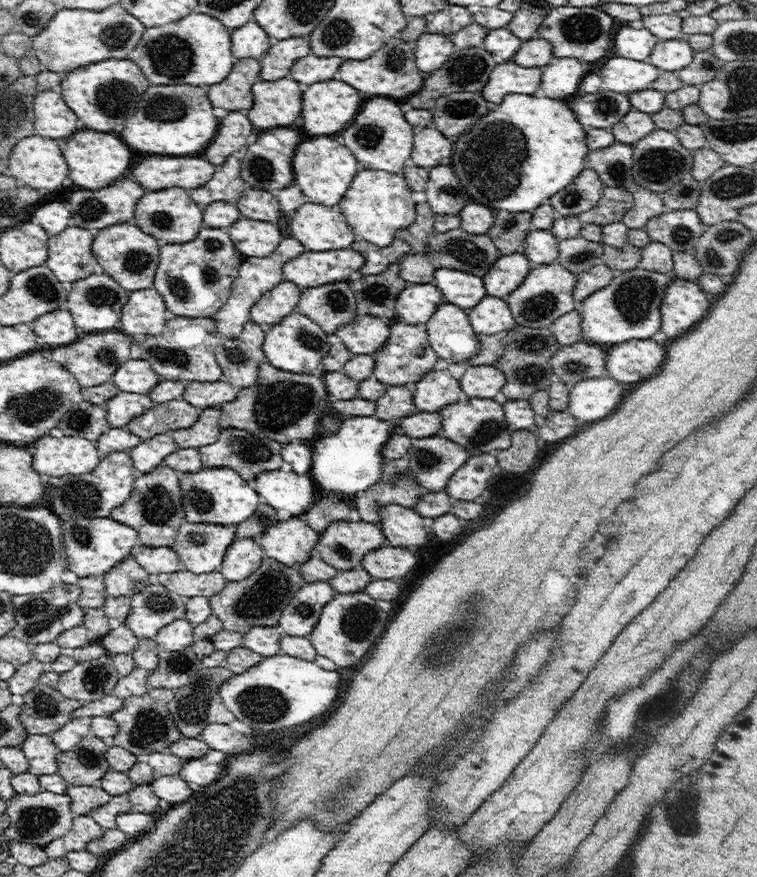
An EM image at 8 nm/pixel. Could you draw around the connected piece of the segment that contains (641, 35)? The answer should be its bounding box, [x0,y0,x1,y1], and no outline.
[615,25,660,61]

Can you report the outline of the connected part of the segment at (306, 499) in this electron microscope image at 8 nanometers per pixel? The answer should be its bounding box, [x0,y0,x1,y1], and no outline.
[254,470,316,517]

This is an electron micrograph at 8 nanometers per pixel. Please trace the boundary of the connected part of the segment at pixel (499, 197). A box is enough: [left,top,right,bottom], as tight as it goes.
[450,93,589,214]

